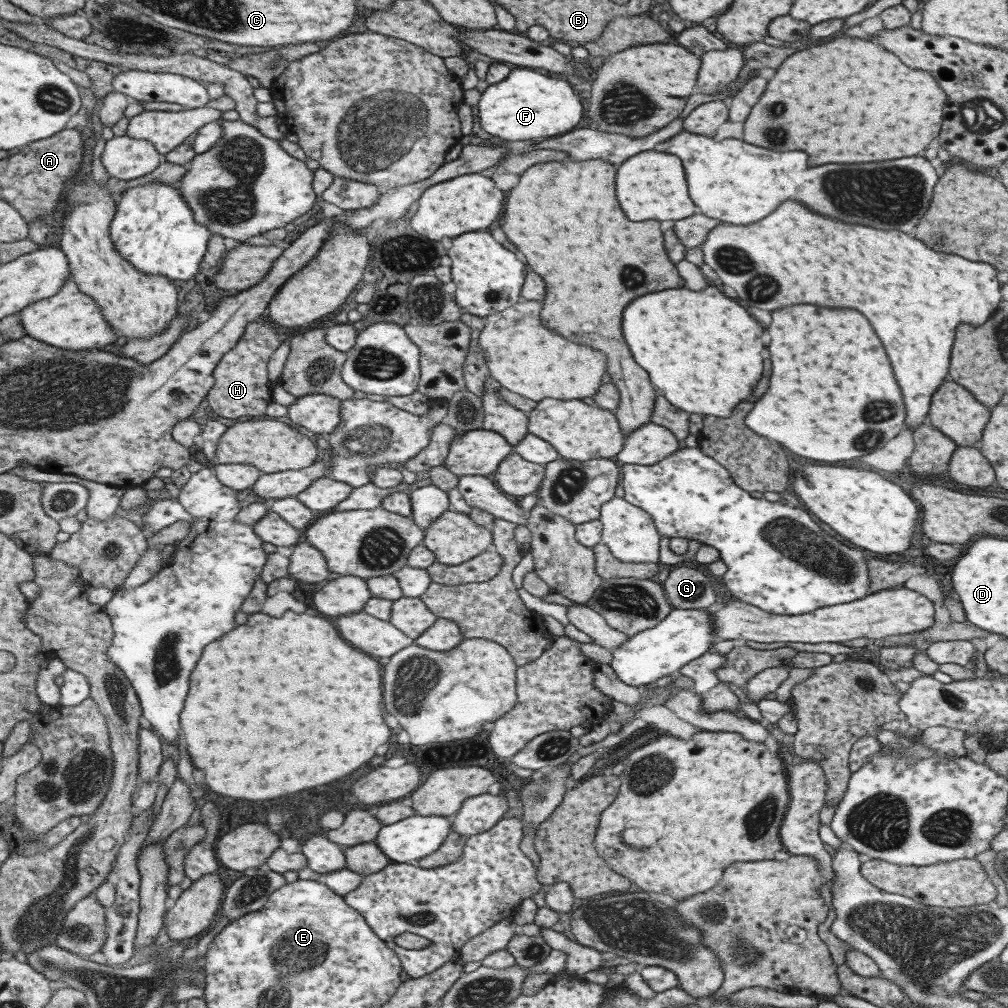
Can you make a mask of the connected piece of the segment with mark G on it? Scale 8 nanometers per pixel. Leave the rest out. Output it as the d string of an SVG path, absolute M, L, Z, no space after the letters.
M677 565L670 568L666 579L662 582L662 589L672 609L705 610L716 600L717 590L710 585L710 580L709 574L701 573L698 568Z

